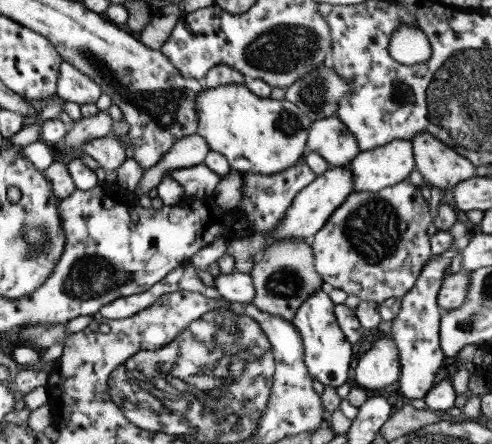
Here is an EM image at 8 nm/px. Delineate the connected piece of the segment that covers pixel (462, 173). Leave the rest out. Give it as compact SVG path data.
M418 133L410 140L416 170L430 187L451 189L476 175L476 166L432 133Z

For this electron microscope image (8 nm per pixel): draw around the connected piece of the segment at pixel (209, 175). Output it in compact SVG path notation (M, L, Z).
M204 163L168 171L170 171L170 176L184 187L184 194L192 197L214 194L222 177Z

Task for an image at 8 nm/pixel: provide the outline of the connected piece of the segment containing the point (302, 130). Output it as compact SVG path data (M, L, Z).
M245 83L202 87L196 95L198 129L210 150L226 157L232 169L240 173L276 174L303 161L311 121L298 106L288 100L254 95Z

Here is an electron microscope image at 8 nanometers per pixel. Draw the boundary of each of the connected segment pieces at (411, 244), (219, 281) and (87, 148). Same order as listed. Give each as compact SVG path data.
M404 180L395 184L394 186L387 186L378 192L354 192L352 191L348 198L332 213L332 216L328 218L328 222L322 226L320 230L311 238L310 246L314 255L314 266L316 272L320 274L323 282L328 282L332 284L333 288L340 288L344 290L347 294L355 294L358 296L360 301L376 301L378 304L382 303L388 298L392 297L403 297L410 289L414 286L414 283L418 280L418 275L422 272L424 265L428 264L428 261L431 259L431 236L428 235L428 227L432 222L434 226L438 226L437 230L448 231L458 219L463 218L461 214L458 214L458 211L455 207L452 207L450 203L440 203L437 207L440 214L435 218L432 218L430 210L433 208L430 206L429 202L422 197L420 192L420 187L417 187L410 183L408 180Z
M238 270L230 274L216 275L212 286L216 288L215 290L225 302L250 303L254 299L254 293L256 293L249 273Z
M110 136L84 141L82 150L92 156L100 167L111 171L118 169L129 155L126 147L122 146L116 137Z

